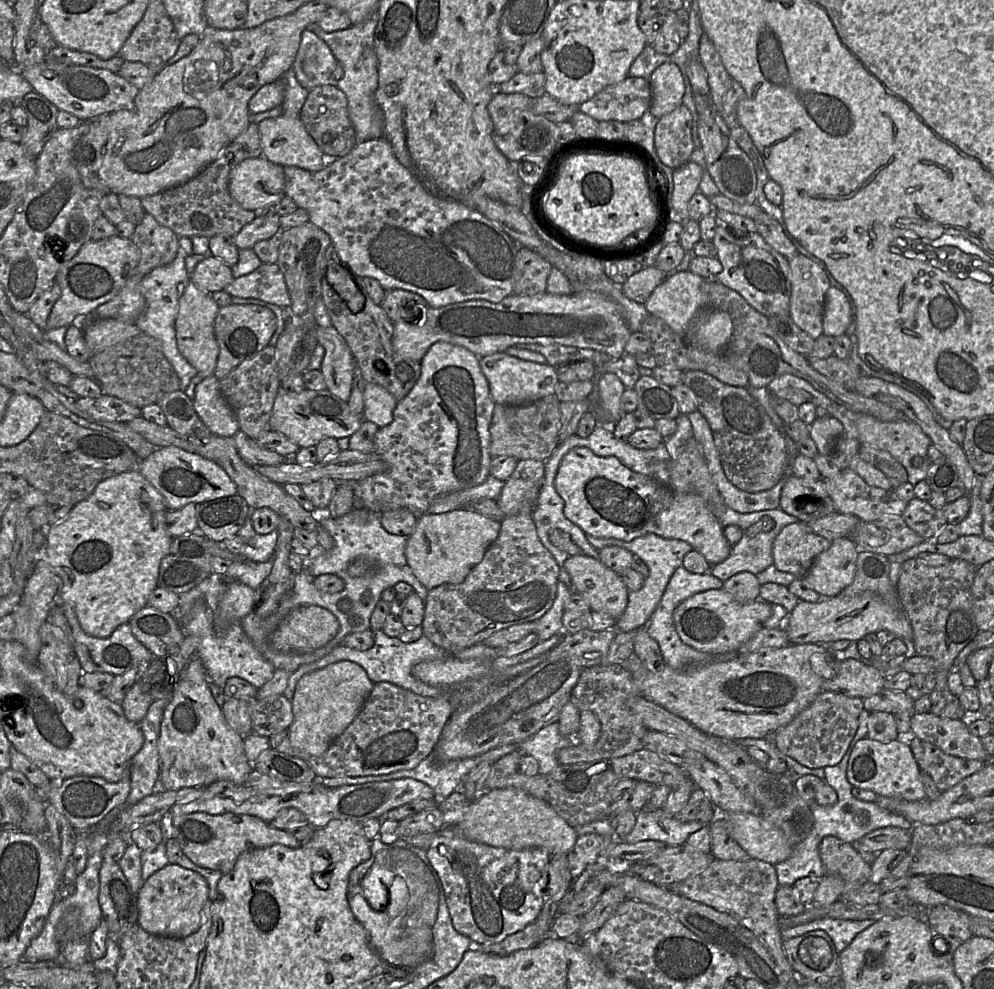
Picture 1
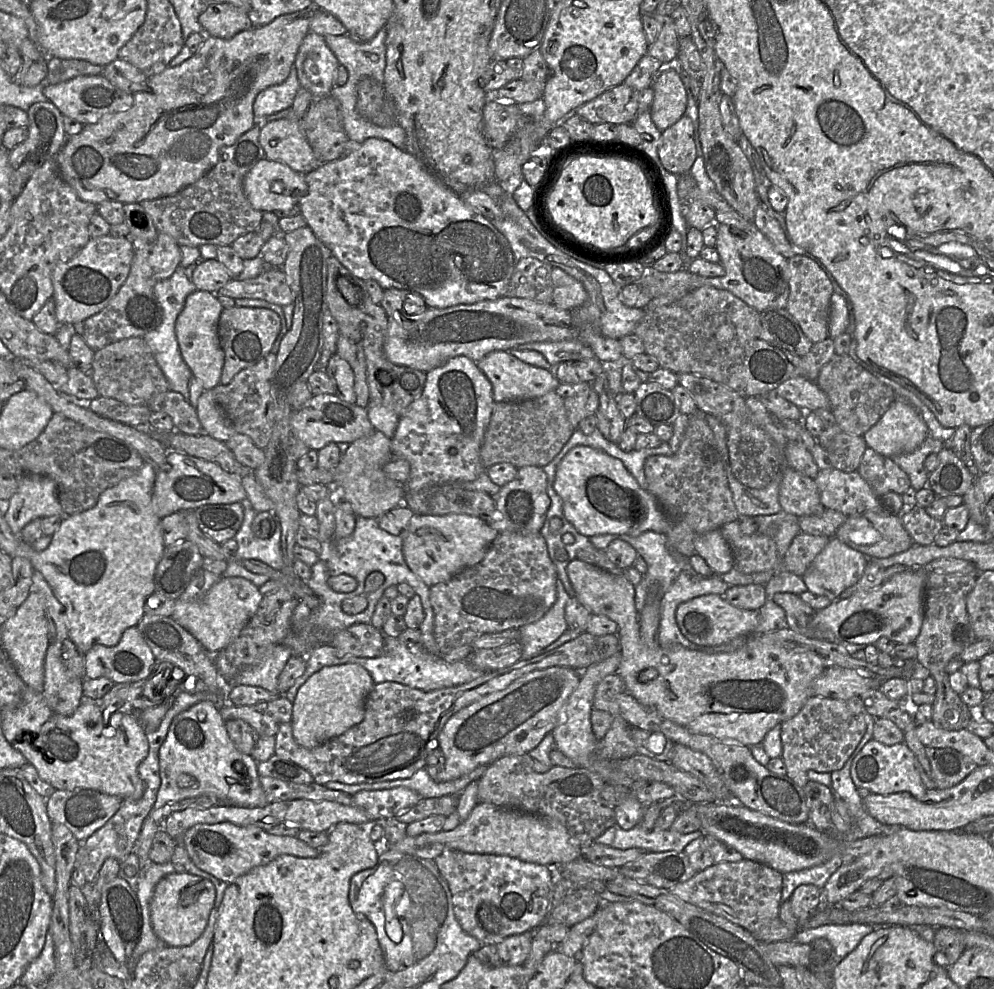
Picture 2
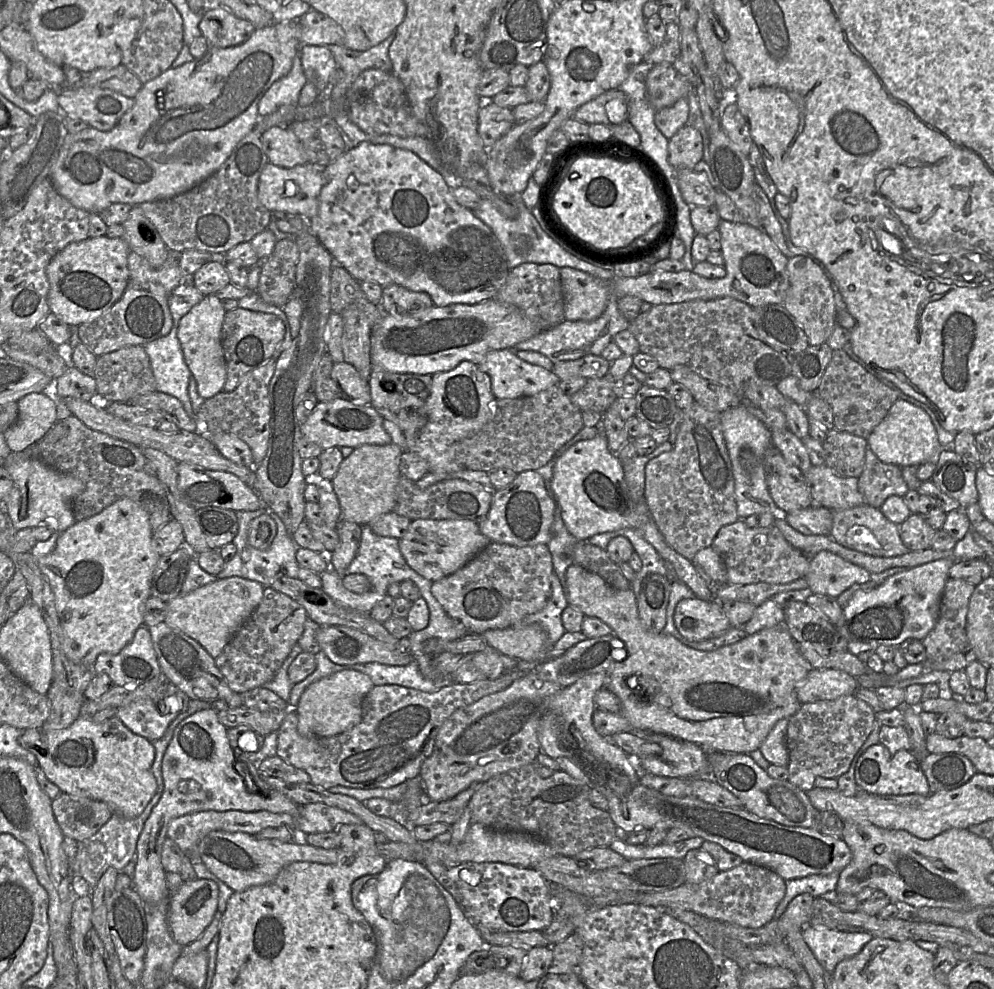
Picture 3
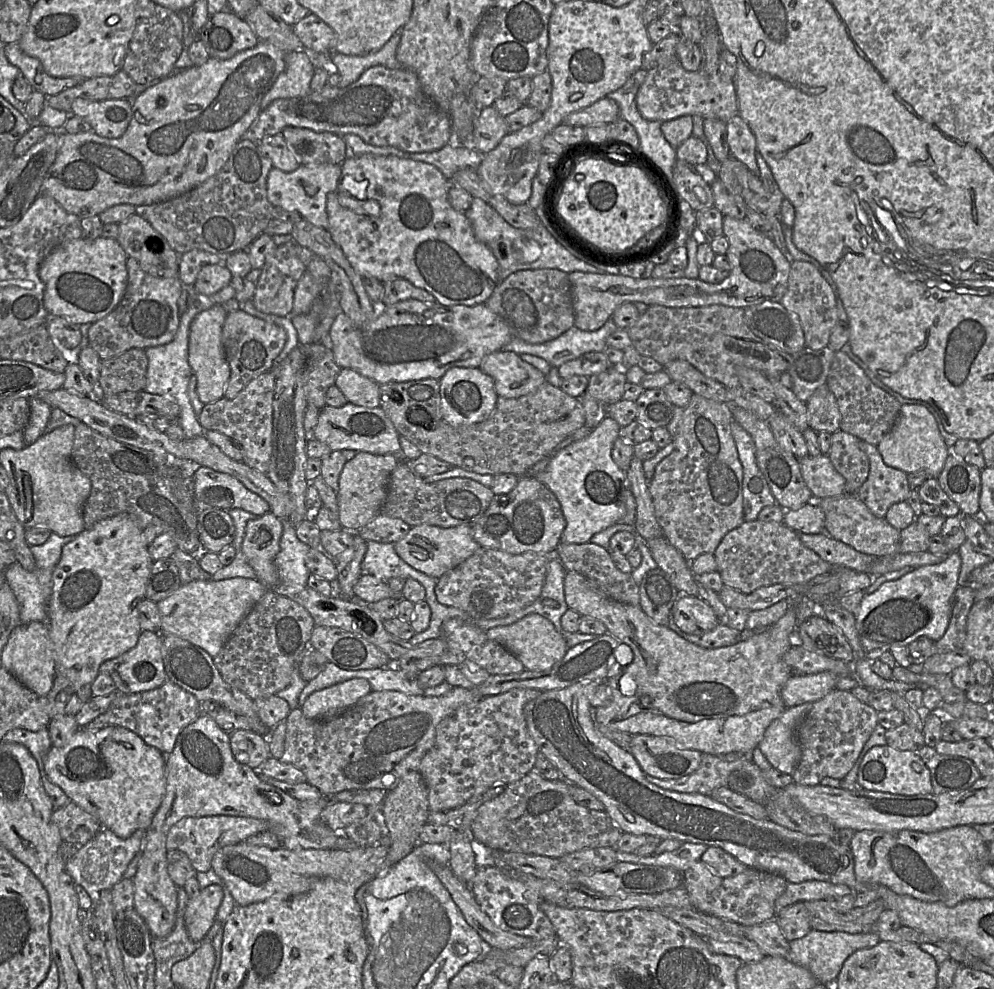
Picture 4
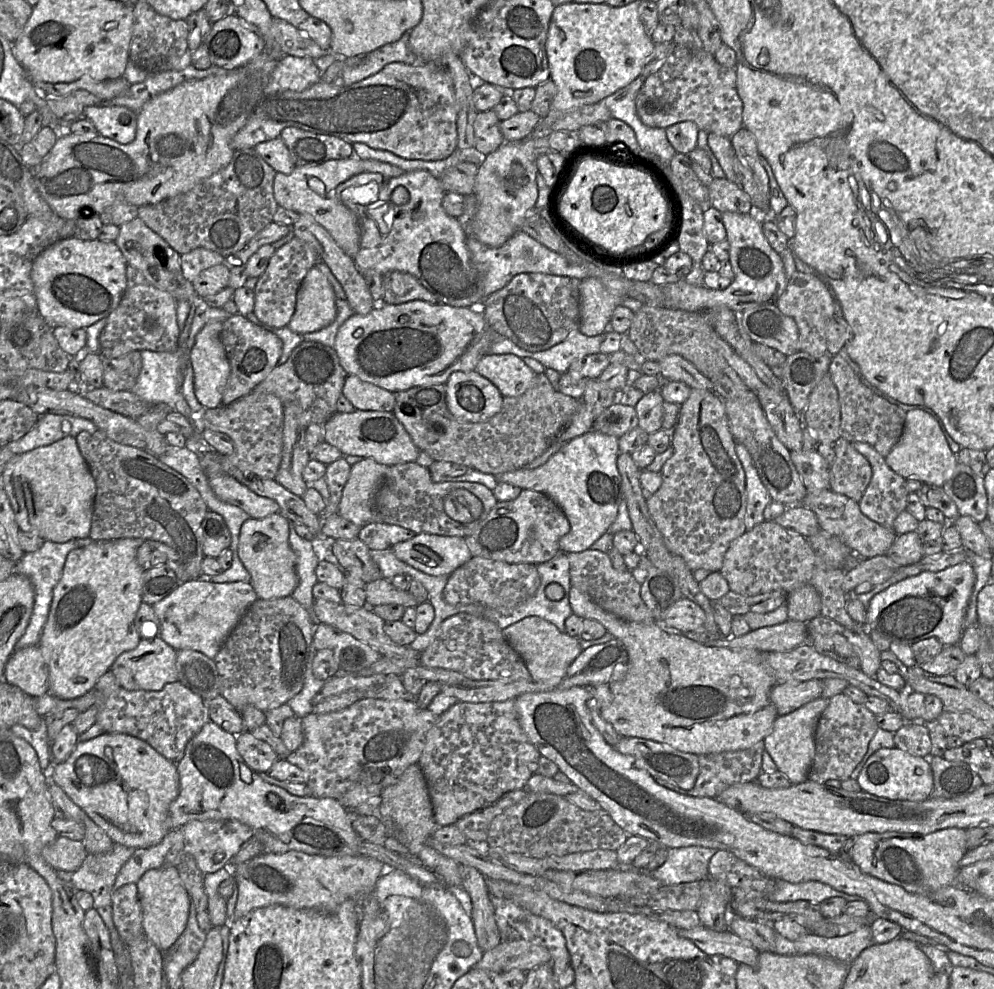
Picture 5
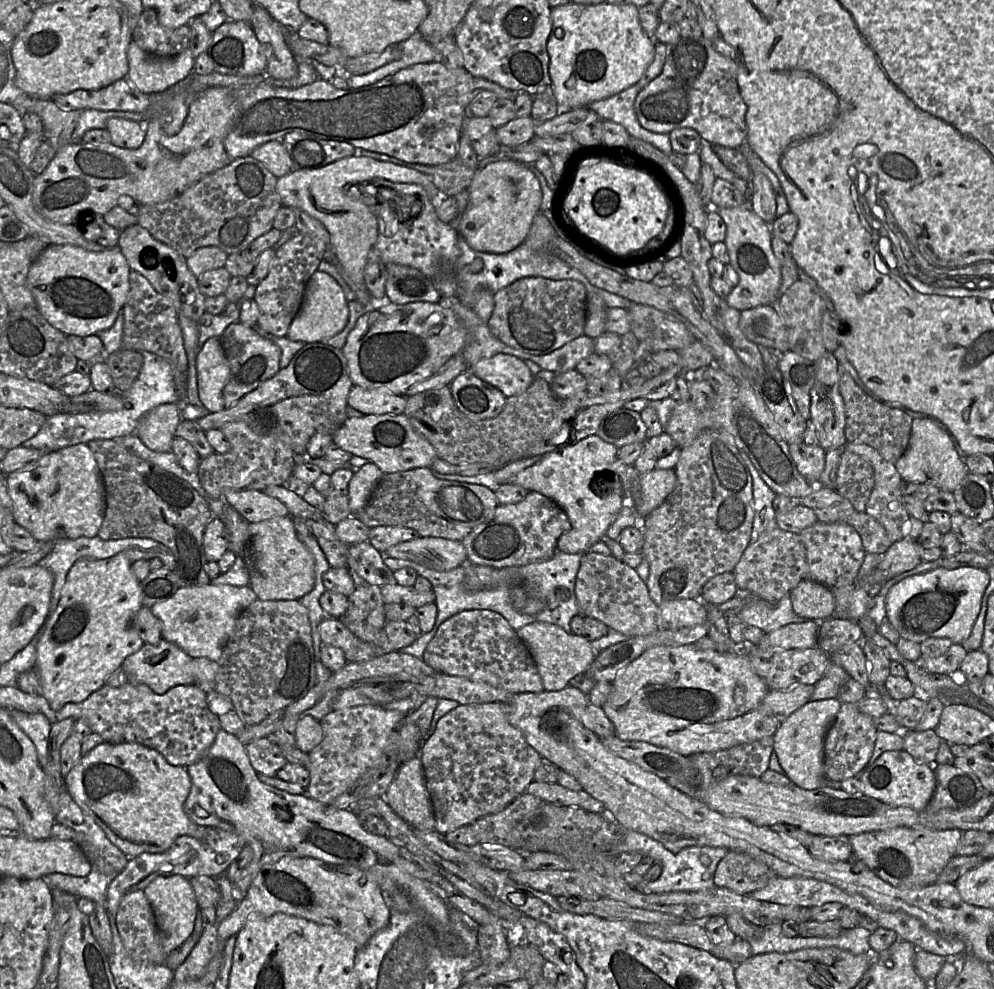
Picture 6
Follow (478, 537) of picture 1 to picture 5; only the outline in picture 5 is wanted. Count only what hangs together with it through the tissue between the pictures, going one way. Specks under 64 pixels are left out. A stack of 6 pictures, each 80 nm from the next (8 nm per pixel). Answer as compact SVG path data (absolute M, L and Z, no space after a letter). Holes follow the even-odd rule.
M418 533L392 548L395 556L433 576L450 575L472 557L465 538Z

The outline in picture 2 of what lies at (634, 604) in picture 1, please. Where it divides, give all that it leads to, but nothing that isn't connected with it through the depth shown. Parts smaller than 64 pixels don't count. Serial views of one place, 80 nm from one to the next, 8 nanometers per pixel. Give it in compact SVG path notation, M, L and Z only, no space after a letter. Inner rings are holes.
M646 531L638 536L602 534L588 537L593 546L605 550L615 539L629 543L646 562L647 572L635 587L635 607L639 613L644 607L651 585L659 584L664 593L682 571L682 564L672 551L668 537L654 531Z

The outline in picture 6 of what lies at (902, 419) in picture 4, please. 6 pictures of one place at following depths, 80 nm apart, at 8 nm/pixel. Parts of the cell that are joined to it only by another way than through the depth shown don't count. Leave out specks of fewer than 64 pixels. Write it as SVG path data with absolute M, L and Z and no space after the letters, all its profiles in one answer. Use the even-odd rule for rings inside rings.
M914 418L908 448L895 463L895 468L902 480L918 484L931 484L945 492L952 493L969 473L963 456L953 445L953 438L933 418Z

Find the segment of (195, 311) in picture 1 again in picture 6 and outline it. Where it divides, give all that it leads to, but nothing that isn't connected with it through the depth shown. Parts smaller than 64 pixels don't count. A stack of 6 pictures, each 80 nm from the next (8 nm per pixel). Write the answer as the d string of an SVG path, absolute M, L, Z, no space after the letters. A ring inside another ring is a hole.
M209 338L196 356L199 399L209 413L222 411L223 390L230 377L230 367L219 338Z

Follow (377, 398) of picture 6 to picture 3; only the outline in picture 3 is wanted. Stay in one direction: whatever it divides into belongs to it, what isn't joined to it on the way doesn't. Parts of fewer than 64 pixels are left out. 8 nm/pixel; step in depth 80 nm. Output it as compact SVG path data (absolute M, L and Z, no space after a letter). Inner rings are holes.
M347 362L334 363L330 378L342 392L342 399L354 405L370 405L368 380L363 379L354 366Z

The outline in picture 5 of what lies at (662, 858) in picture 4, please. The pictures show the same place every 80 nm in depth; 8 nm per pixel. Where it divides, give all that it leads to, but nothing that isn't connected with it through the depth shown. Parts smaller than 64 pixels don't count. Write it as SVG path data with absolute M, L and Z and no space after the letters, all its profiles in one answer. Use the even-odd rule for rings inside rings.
M701 846L669 849L663 865L649 873L667 886L700 882L709 877L709 860L716 851Z

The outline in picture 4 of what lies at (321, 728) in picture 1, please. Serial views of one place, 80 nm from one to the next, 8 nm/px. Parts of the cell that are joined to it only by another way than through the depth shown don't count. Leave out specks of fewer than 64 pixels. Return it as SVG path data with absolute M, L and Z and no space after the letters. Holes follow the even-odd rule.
M353 678L311 693L301 706L310 719L329 719L352 707L371 691L368 680Z

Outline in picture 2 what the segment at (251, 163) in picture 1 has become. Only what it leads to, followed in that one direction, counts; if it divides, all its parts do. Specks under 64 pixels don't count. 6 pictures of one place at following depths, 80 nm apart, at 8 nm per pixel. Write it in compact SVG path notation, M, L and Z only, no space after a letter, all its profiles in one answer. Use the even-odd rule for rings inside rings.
M264 158L244 177L243 190L254 209L273 212L298 205L306 193L307 184L304 174Z

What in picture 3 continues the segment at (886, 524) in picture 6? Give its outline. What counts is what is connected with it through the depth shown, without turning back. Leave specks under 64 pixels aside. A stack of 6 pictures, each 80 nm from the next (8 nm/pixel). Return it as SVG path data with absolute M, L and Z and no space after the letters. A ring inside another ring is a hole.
M869 447L865 453L865 465L858 478L858 487L865 504L880 509L890 496L904 497L910 490L901 468L882 462Z

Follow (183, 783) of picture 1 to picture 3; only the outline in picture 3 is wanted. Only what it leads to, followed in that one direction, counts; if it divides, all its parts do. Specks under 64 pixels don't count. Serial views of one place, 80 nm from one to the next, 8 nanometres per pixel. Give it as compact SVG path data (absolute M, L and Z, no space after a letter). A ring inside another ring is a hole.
M213 708L198 710L177 725L163 757L162 778L164 790L145 822L136 848L137 864L132 888L147 904L165 903L170 895L161 852L173 819L209 810L266 810L292 816L297 816L299 810L297 803L260 778L258 763L236 760L227 728L219 721Z

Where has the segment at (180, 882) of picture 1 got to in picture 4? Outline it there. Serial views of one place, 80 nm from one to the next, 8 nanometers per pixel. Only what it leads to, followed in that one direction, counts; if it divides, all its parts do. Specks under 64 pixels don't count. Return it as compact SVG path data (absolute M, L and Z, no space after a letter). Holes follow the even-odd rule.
M218 884L202 888L199 894L189 899L185 909L185 927L189 937L200 943L213 925L224 891Z

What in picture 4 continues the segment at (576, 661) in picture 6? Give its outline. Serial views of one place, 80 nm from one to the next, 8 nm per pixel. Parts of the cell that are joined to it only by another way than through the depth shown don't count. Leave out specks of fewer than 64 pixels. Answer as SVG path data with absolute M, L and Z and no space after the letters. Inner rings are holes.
M530 614L508 626L498 626L486 631L489 639L497 642L515 655L531 671L547 671L562 660L569 647L565 633L559 633L554 625L539 614Z

